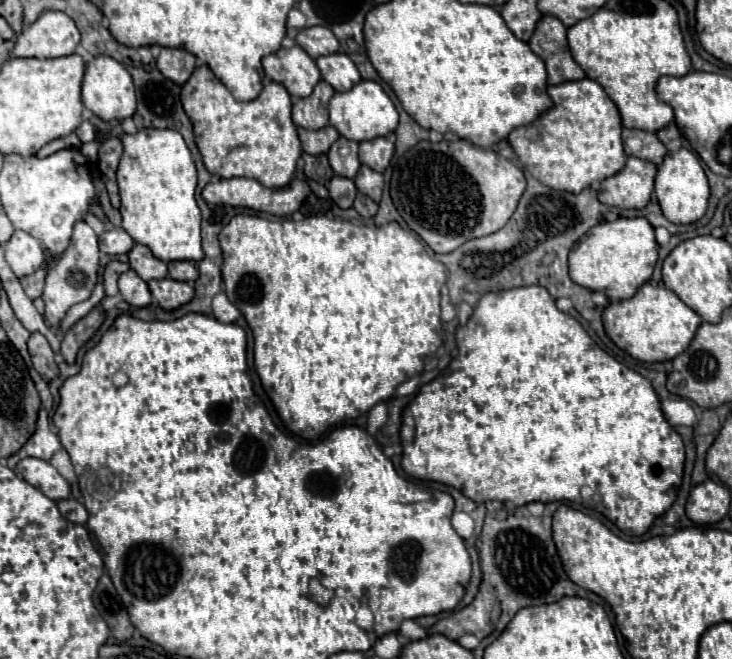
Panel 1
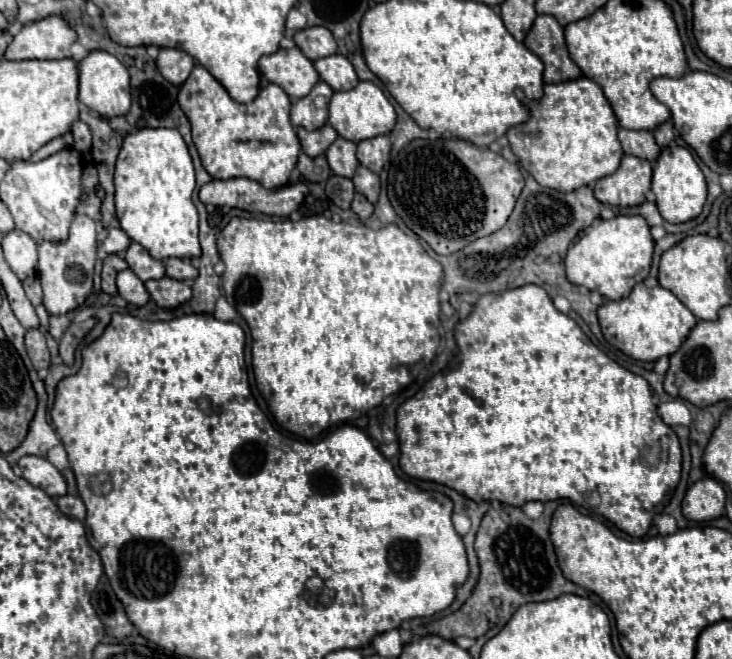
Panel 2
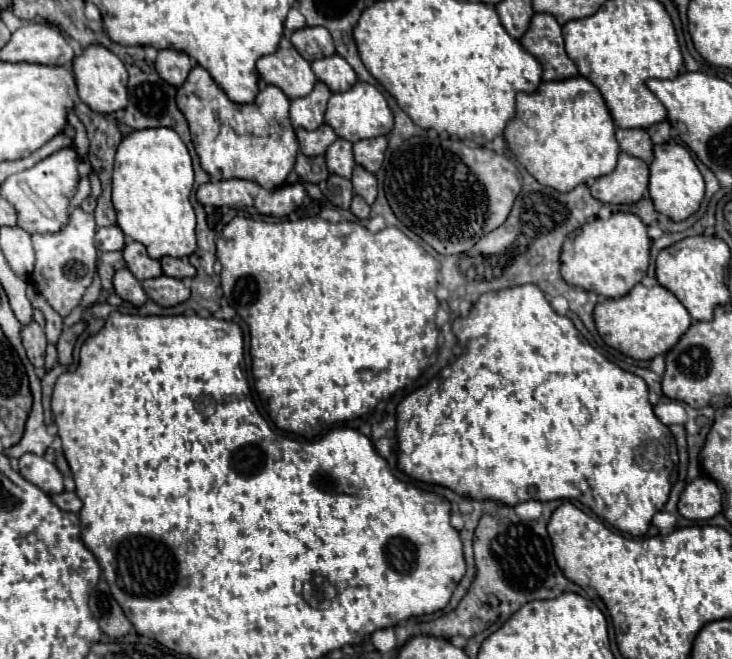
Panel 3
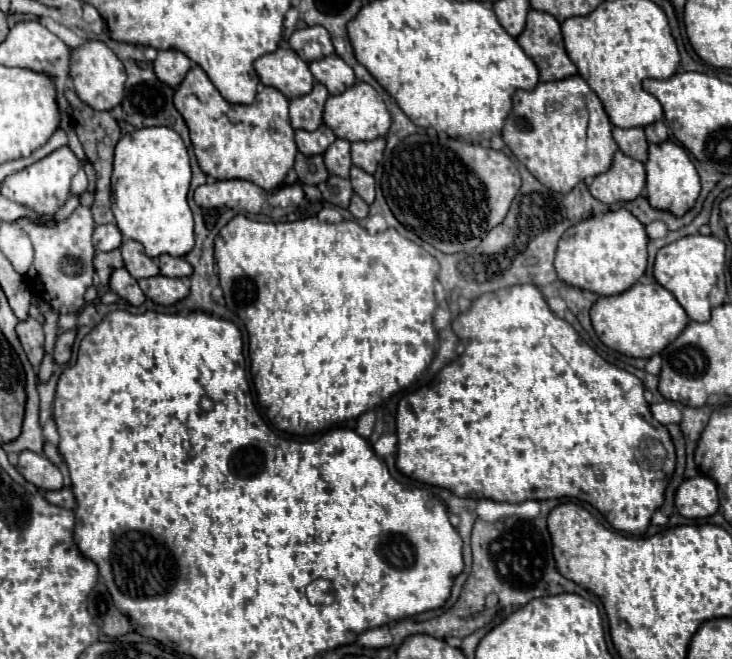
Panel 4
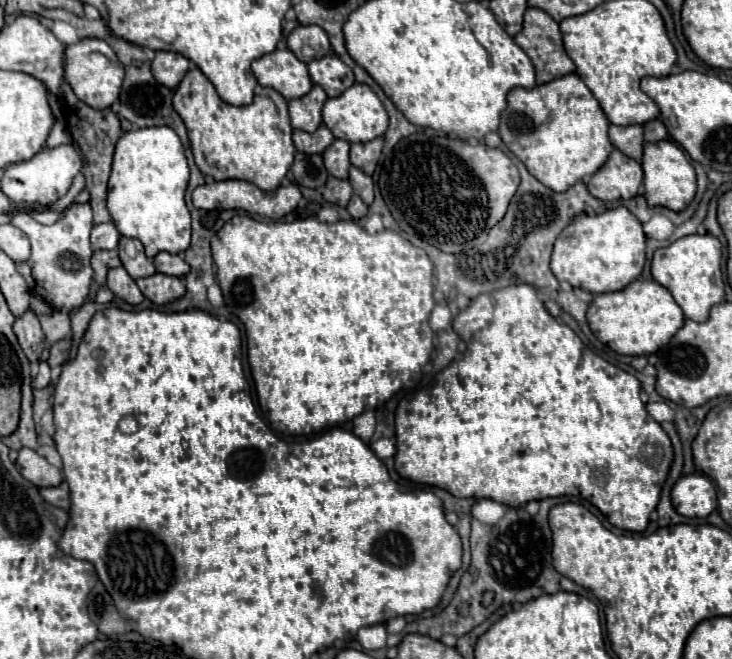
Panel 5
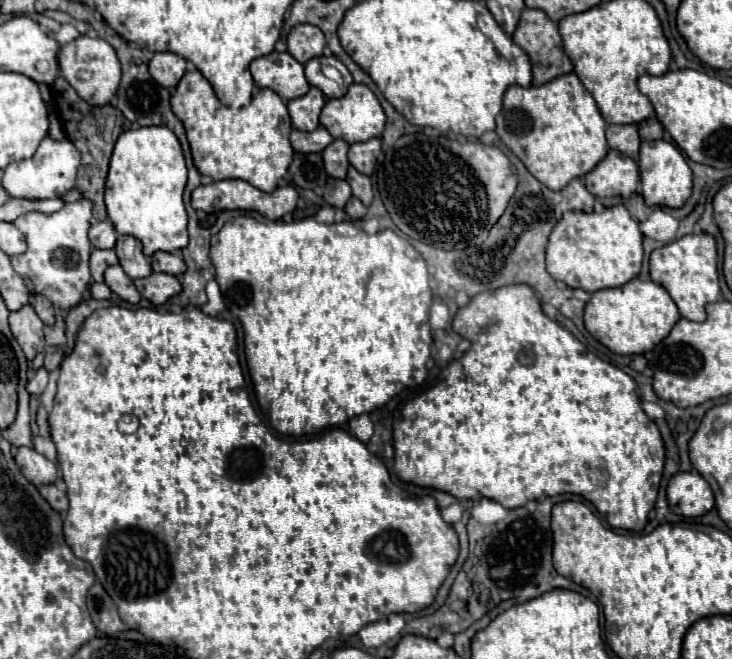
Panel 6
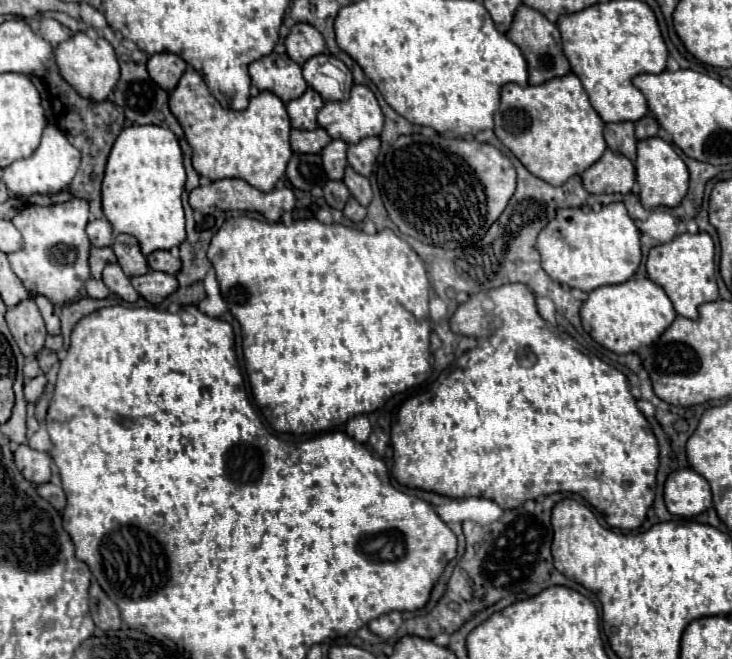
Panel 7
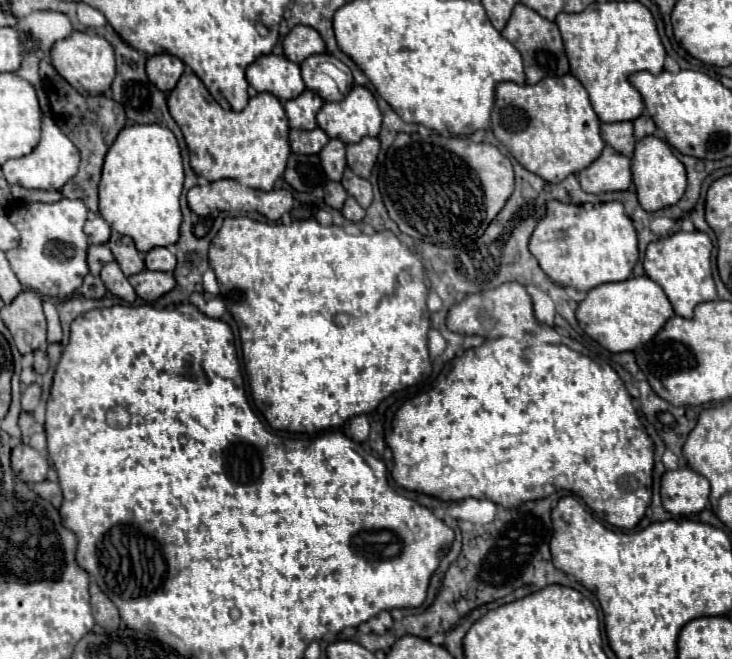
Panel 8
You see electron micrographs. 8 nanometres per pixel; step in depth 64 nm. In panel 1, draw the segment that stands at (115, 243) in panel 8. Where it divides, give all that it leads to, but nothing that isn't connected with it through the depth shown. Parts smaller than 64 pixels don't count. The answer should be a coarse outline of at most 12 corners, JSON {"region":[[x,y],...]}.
{"region":[[148,246],[130,250],[130,266],[142,280],[168,276],[166,262]]}

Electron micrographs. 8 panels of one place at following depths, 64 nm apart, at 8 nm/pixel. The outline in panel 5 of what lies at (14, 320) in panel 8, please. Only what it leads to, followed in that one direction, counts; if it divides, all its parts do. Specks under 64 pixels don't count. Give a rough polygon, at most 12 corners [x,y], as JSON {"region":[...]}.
{"region":[[34,312],[14,322],[30,362],[38,362],[46,338]]}

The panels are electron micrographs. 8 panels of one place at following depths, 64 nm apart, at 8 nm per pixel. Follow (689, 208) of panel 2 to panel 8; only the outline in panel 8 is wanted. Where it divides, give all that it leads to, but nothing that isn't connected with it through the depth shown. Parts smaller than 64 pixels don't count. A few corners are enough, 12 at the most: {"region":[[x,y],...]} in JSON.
{"region":[[658,136],[636,142],[632,178],[646,212],[674,206],[686,168]]}

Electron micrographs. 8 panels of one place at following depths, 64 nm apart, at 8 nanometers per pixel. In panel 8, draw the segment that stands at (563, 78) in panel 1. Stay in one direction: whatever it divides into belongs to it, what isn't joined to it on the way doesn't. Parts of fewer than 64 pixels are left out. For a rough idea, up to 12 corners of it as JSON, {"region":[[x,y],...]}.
{"region":[[518,4],[502,36],[526,82],[568,74],[558,26]]}

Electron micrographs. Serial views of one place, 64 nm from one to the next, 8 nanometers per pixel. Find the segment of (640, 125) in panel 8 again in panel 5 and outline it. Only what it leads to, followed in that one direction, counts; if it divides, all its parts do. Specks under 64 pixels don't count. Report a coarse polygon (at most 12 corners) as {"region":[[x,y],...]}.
{"region":[[660,120],[644,124],[644,140],[660,142],[668,132]]}

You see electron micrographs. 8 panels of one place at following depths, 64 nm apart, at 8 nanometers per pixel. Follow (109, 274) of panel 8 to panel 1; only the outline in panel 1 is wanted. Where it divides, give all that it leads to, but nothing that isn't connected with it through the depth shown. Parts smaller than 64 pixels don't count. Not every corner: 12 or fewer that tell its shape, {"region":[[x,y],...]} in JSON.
{"region":[[134,270],[120,276],[120,296],[142,308],[152,300],[148,284]]}

